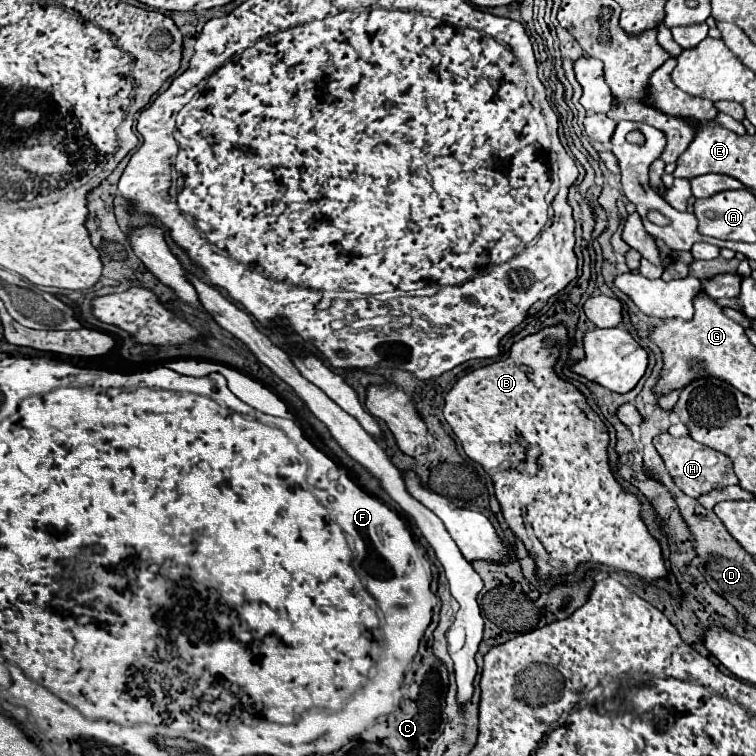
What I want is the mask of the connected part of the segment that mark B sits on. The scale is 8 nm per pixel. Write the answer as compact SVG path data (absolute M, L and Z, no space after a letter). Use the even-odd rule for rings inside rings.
M564 325L546 327L522 341L516 341L506 361L474 369L456 381L446 395L444 417L460 439L466 455L472 461L478 461L492 477L496 497L510 531L524 541L530 555L536 559L538 579L572 573L582 561L604 563L614 569L634 573L646 581L666 577L662 551L640 519L638 499L632 493L626 493L610 471L606 453L610 437L606 425L586 405L584 395L574 385L562 381L552 369L560 347L568 343ZM518 439L524 441L522 447L538 445L544 451L540 457L540 471L532 477L524 469L526 453L522 449L514 449L518 447Z

